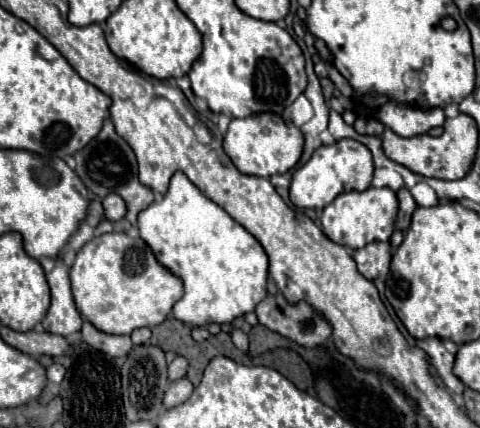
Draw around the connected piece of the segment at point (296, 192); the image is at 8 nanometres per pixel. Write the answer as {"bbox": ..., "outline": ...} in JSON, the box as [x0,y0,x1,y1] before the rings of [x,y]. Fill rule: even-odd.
{"bbox":[291,139,373,209],"outline":[[[341,139],[333,145],[327,147],[319,147],[311,159],[295,169],[293,179],[291,179],[291,203],[295,207],[311,207],[311,209],[323,209],[325,205],[329,205],[339,193],[345,191],[365,191],[371,185],[373,179],[373,159],[371,159],[371,151],[361,145],[355,139]]]}

